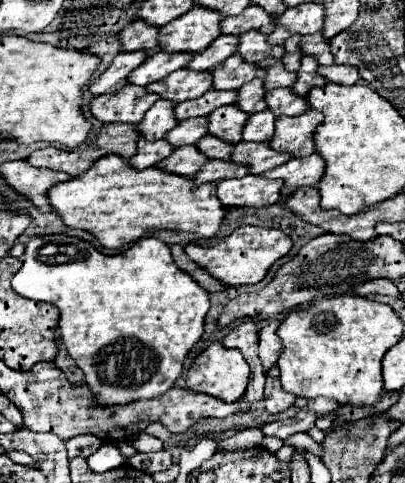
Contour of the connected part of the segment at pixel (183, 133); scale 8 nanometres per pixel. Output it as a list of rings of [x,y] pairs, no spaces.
[[[201,116],[179,122],[165,138],[169,144],[173,144],[173,148],[179,148],[187,144],[197,144],[205,134],[207,134],[207,118]]]

